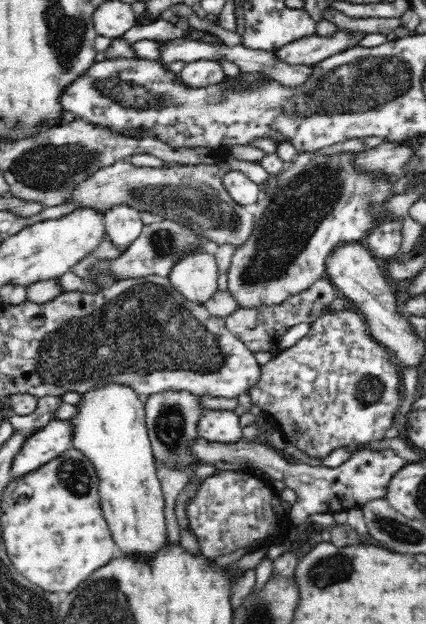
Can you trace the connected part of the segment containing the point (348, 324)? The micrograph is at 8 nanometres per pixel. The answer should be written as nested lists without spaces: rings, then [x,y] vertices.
[[[327,308],[327,311],[321,313],[315,321],[310,324],[310,331],[302,339],[293,346],[284,350],[278,350],[274,357],[262,367],[262,377],[256,387],[250,390],[249,395],[252,398],[253,404],[258,406],[261,415],[268,417],[274,423],[279,425],[279,431],[282,435],[282,441],[292,443],[297,446],[300,451],[303,451],[312,457],[312,459],[324,459],[328,457],[334,449],[344,446],[356,446],[357,444],[365,444],[372,440],[383,439],[384,433],[394,425],[394,419],[398,415],[398,411],[402,407],[405,398],[404,385],[402,384],[402,373],[399,364],[396,362],[393,354],[378,340],[372,337],[369,332],[369,326],[357,312],[351,310],[333,311]]]

